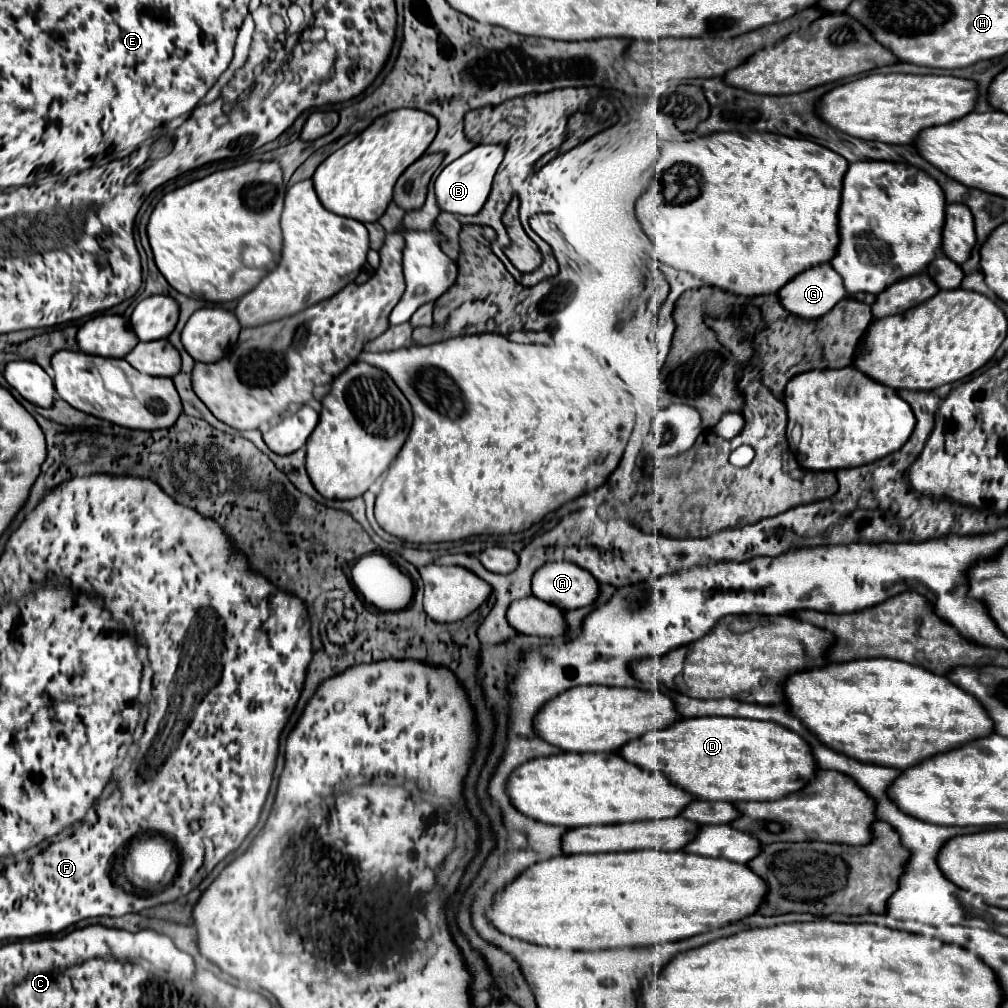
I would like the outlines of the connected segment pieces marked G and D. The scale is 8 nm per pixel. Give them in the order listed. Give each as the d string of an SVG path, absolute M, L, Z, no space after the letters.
M824 263L786 283L778 291L778 297L794 315L816 319L826 315L838 301L852 295L846 291L842 277L832 269L832 265Z
M692 717L680 719L674 725L658 731L648 731L638 739L628 741L616 751L628 763L646 771L662 773L672 785L702 801L764 801L782 799L784 795L804 787L804 779L816 769L810 747L792 731L764 721L740 717Z

